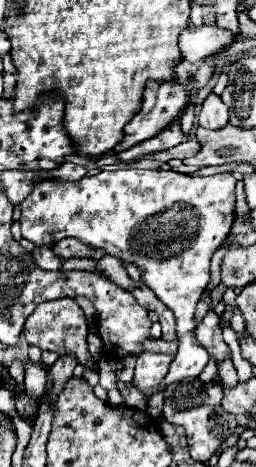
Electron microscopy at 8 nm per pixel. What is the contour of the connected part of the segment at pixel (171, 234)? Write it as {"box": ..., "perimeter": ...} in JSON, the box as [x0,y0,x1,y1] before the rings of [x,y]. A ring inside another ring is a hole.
{"box":[21,170,235,390],"perimeter":[[[115,170],[99,172],[95,176],[85,176],[79,182],[56,182],[41,180],[33,186],[31,194],[21,202],[21,232],[23,238],[33,242],[35,248],[51,246],[63,238],[77,238],[91,248],[101,248],[105,254],[119,258],[121,262],[131,262],[139,268],[145,286],[149,286],[155,296],[175,314],[175,332],[179,340],[179,350],[171,362],[169,374],[163,380],[161,390],[183,378],[197,378],[209,362],[207,350],[195,338],[195,306],[209,284],[209,260],[213,252],[225,242],[231,224],[235,220],[235,176],[213,174],[213,176],[189,176],[175,170]],[[129,184],[129,190],[121,192],[121,186]]]}

